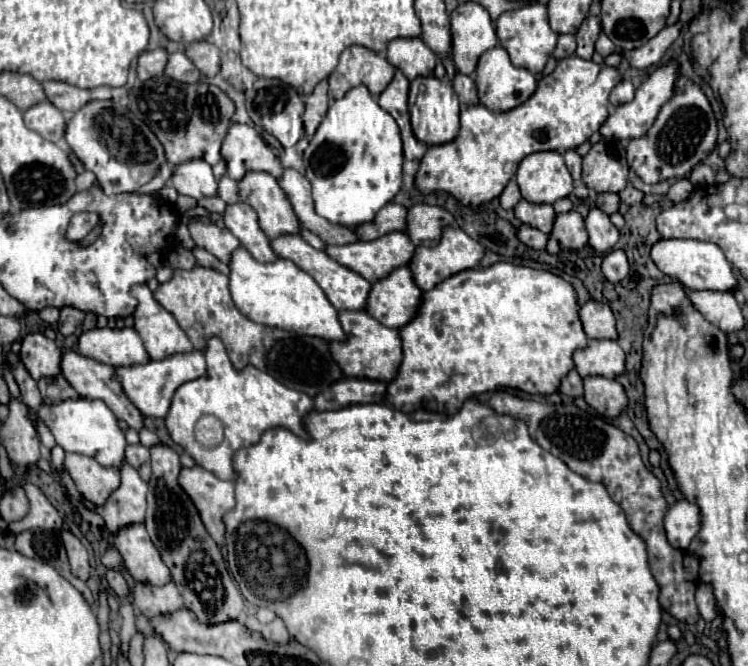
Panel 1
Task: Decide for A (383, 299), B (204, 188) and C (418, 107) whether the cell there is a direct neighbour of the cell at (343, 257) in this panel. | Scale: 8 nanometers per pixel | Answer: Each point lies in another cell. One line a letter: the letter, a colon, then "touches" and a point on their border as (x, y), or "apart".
A: touches (390, 273)
B: apart
C: apart

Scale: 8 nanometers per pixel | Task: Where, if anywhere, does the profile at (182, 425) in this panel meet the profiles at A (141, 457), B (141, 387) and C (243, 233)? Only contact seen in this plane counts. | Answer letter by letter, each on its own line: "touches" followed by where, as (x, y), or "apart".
A: apart
B: touches (187, 382)
C: apart

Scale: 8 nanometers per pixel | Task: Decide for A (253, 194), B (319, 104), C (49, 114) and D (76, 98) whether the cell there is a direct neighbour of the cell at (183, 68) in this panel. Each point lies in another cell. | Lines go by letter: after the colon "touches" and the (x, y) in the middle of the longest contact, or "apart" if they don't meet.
A: apart
B: apart
C: apart
D: apart

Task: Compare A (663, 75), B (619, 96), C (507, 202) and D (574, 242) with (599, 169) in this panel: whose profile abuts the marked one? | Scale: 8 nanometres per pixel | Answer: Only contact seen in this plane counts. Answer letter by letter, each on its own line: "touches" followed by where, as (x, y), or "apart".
A: touches (613, 138)
B: apart
C: apart
D: apart

